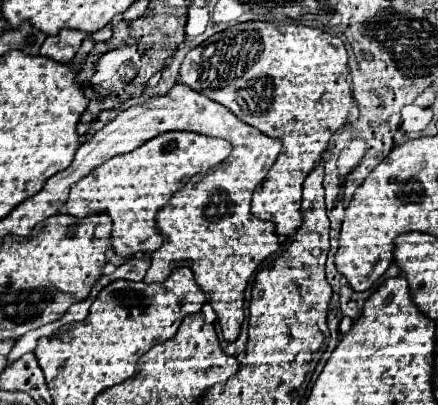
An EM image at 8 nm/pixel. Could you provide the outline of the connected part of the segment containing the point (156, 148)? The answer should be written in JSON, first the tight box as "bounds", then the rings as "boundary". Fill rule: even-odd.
{"bounds":[66,133,232,257],"boundary":[[[162,133],[132,153],[112,157],[90,175],[74,183],[66,201],[66,211],[76,217],[108,213],[114,223],[110,237],[112,247],[120,257],[128,257],[138,251],[156,251],[162,245],[162,237],[156,229],[156,213],[186,185],[188,179],[220,165],[230,155],[230,149],[232,145],[228,141],[200,133]]]}

